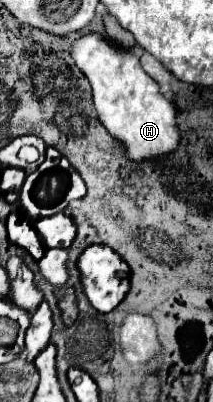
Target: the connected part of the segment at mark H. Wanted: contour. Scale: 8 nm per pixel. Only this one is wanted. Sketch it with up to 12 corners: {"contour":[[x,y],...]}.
{"contour":[[98,34],[70,50],[98,118],[142,164],[178,148],[176,106]]}

